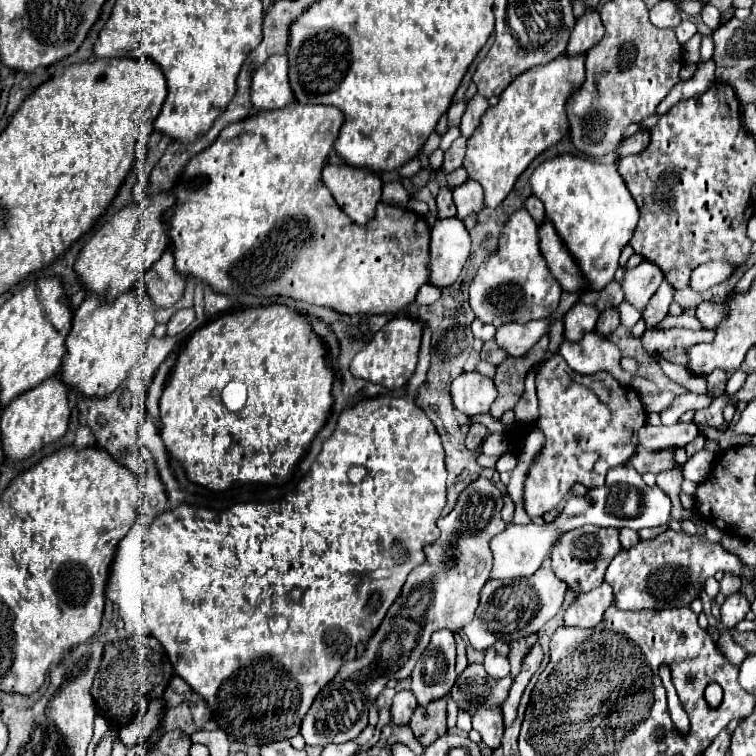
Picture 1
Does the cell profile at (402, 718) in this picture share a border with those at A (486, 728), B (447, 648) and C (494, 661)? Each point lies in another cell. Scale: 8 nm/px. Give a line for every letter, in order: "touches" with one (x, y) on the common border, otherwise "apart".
A: apart
B: touches (414, 697)
C: apart

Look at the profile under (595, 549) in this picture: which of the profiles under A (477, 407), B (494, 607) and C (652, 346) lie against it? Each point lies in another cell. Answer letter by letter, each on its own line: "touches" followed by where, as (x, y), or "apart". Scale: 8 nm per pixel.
A: apart
B: touches (555, 575)
C: apart

